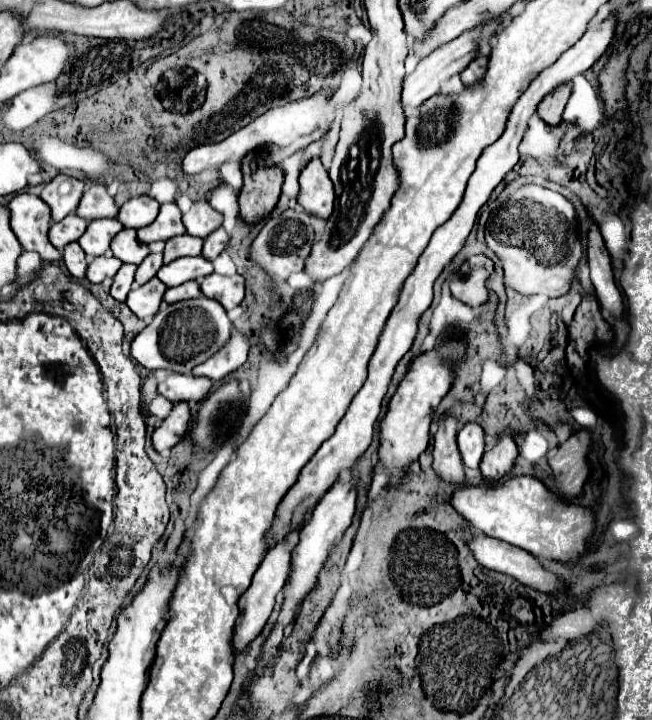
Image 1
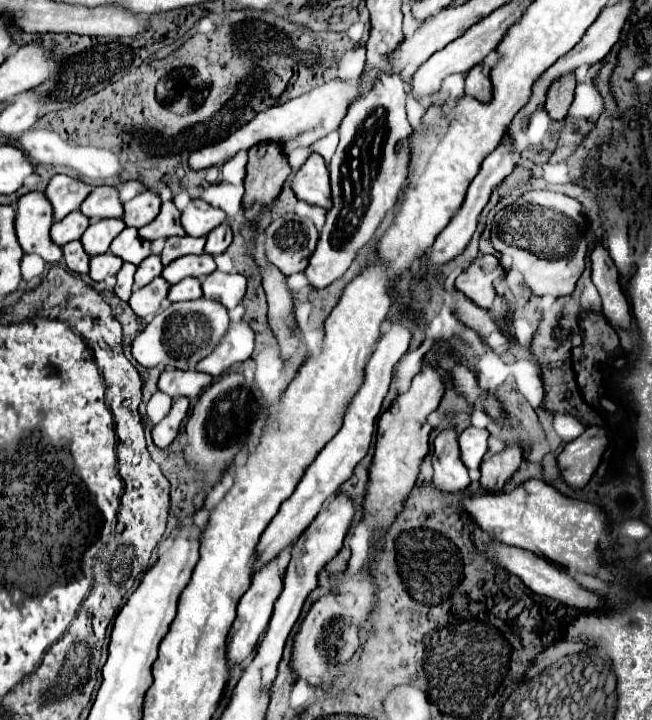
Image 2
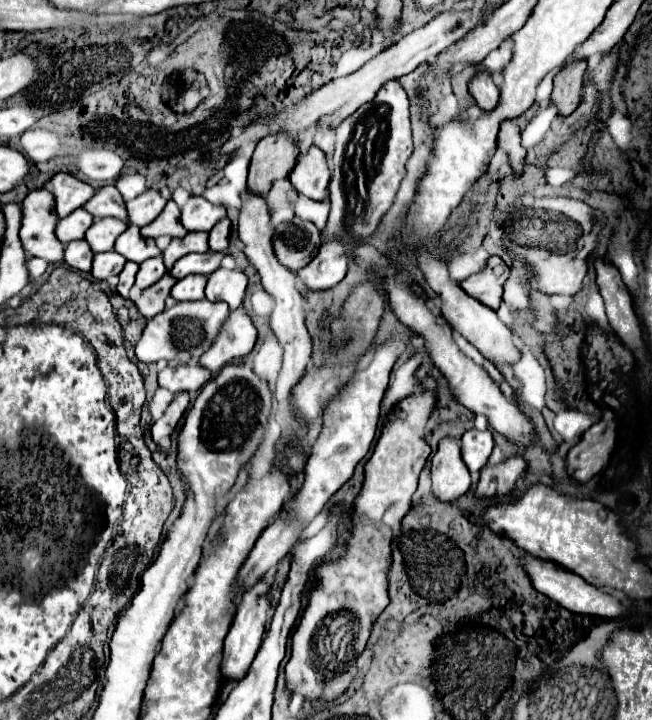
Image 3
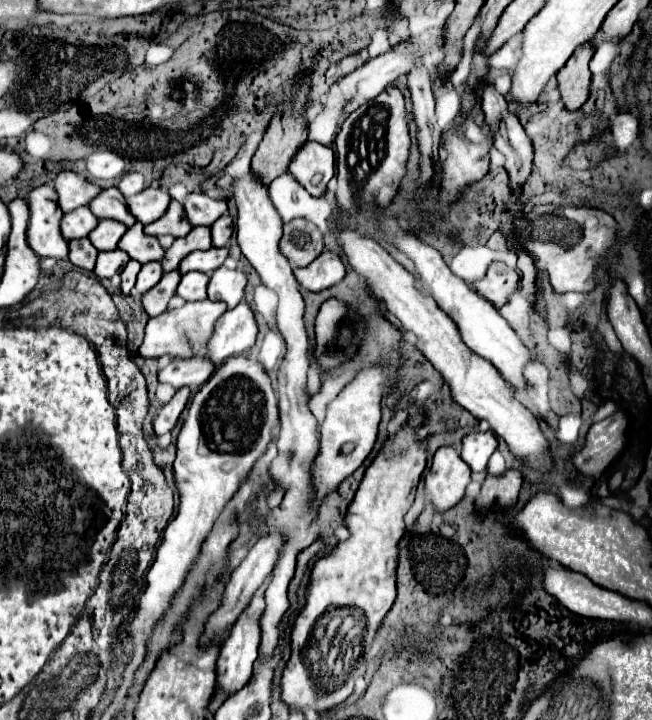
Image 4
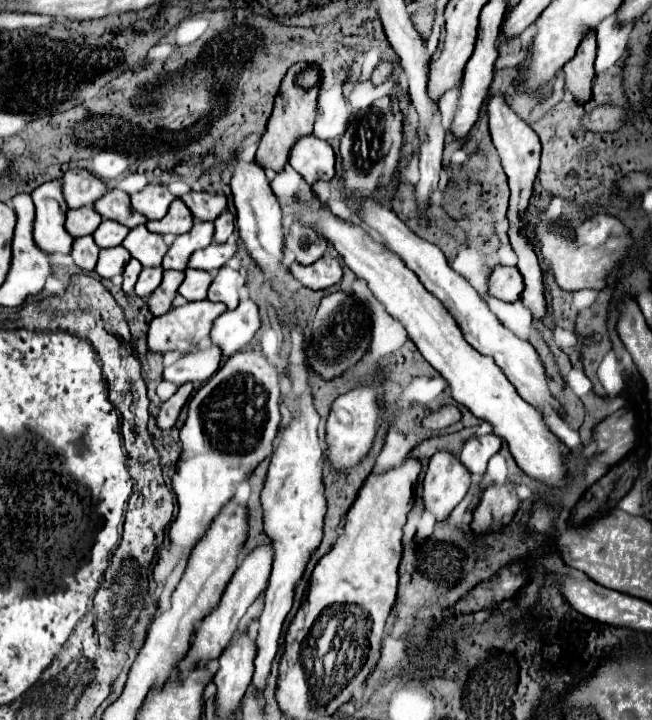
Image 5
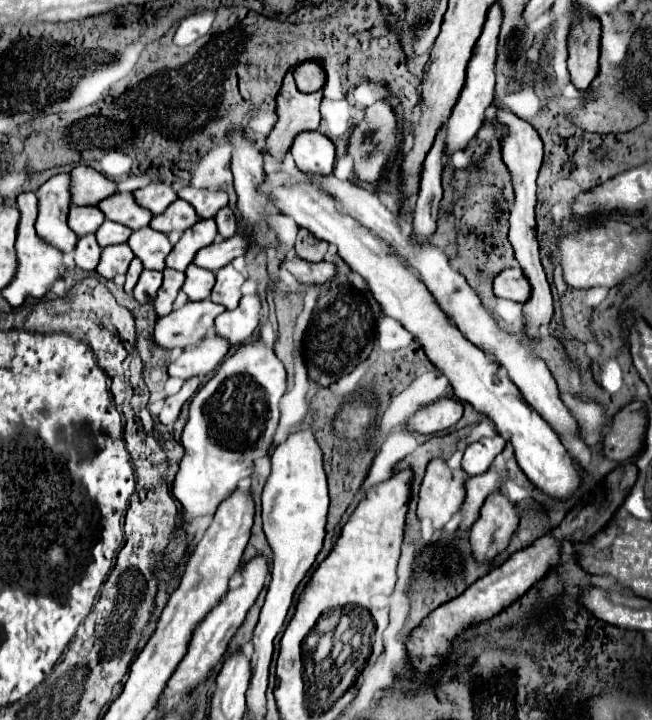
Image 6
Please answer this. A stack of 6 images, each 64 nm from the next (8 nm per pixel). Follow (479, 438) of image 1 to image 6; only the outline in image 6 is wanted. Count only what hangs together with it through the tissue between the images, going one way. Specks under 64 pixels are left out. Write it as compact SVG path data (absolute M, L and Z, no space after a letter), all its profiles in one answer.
M496 434L492 438L480 438L478 442L472 442L466 450L464 450L464 458L462 458L462 468L466 474L470 476L478 476L484 474L492 460L502 452L506 440Z

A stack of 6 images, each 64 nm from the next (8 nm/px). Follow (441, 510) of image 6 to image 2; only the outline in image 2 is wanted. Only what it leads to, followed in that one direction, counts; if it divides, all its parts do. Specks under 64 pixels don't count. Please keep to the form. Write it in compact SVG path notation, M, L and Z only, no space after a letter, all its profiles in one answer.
M446 430L436 438L432 466L434 466L432 484L440 492L452 494L452 492L462 492L468 488L470 476L464 462L460 460L458 434L454 430Z

